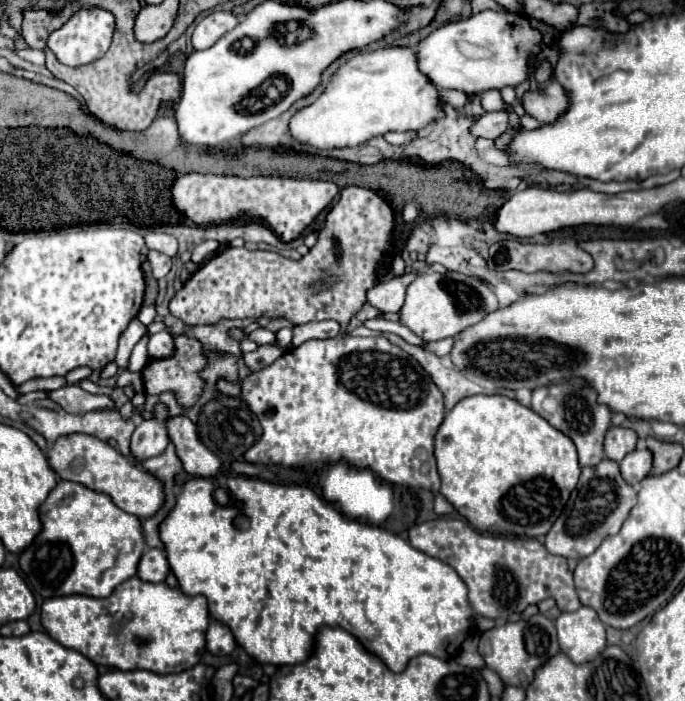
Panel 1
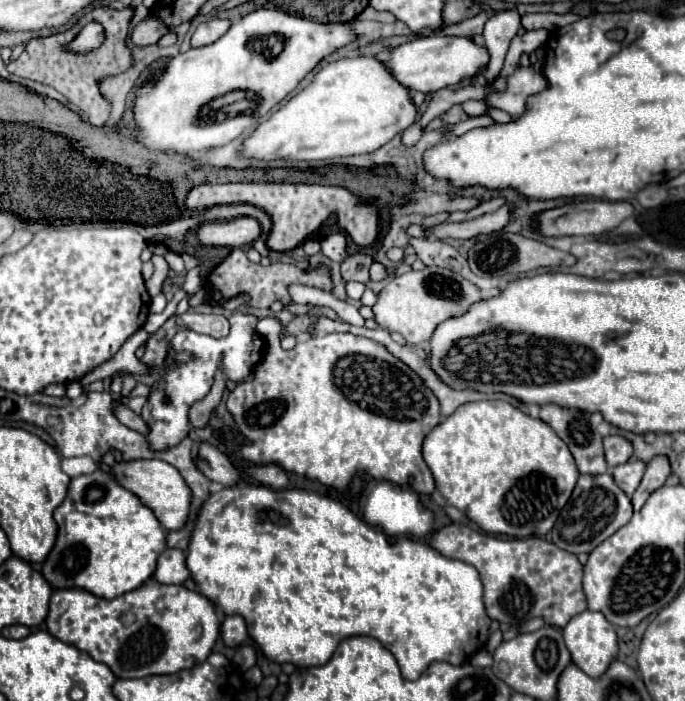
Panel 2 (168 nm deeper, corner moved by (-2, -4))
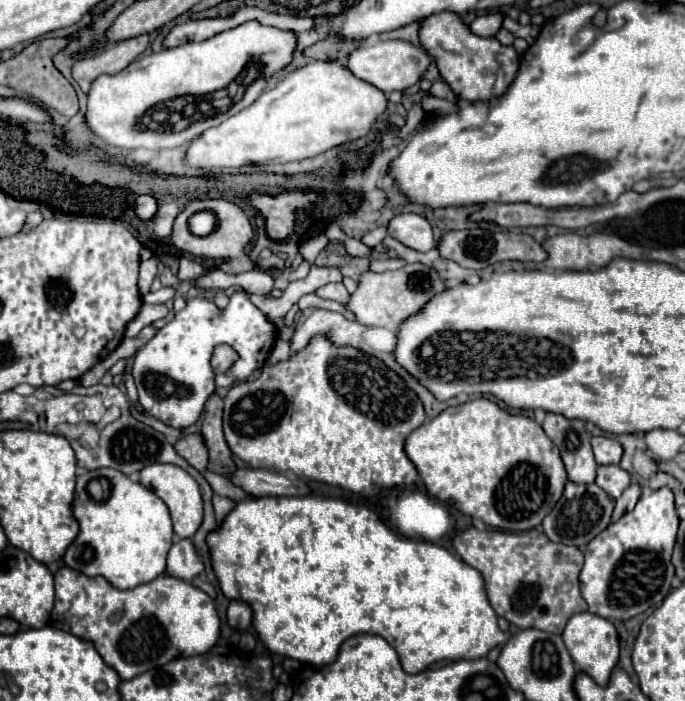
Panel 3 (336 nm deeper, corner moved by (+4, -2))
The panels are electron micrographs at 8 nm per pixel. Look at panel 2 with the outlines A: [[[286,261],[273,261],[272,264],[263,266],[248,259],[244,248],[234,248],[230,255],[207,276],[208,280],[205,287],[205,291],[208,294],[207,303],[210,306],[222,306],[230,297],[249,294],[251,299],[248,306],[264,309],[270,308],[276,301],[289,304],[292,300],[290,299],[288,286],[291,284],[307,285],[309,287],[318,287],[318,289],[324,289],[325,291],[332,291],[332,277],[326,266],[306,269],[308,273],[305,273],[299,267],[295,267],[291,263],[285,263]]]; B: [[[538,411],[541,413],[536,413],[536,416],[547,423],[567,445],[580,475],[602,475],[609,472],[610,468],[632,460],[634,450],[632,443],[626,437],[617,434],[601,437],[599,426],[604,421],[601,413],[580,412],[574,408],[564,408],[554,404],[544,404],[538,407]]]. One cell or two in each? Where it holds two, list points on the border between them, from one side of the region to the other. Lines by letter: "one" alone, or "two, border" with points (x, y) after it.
A: one
B: two, border (602, 438), (603, 454), (609, 468)

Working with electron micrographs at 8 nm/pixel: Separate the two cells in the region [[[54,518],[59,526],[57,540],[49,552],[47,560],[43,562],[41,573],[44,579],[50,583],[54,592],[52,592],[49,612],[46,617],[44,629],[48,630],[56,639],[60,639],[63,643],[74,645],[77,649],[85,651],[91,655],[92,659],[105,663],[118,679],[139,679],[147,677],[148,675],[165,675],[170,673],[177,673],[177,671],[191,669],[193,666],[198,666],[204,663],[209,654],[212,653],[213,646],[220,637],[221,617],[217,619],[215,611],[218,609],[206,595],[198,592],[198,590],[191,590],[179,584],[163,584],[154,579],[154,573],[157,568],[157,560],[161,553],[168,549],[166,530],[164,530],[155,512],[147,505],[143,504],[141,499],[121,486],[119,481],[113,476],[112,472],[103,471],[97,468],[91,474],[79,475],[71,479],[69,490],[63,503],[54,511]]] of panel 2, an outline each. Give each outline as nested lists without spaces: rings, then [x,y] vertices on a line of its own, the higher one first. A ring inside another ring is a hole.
[[[100,468],[91,474],[71,479],[68,493],[63,503],[55,509],[54,518],[59,526],[57,540],[40,571],[53,590],[76,587],[103,599],[115,599],[154,577],[157,560],[168,549],[166,530],[157,520],[155,512],[143,504],[135,493],[121,486],[112,472]]]
[[[150,577],[141,587],[110,600],[76,587],[54,590],[44,629],[63,643],[85,651],[95,661],[105,663],[116,678],[139,679],[148,675],[177,673],[204,663],[220,637],[222,619],[217,619],[215,611],[218,613],[214,602],[198,590],[192,591],[179,584],[159,583]]]

